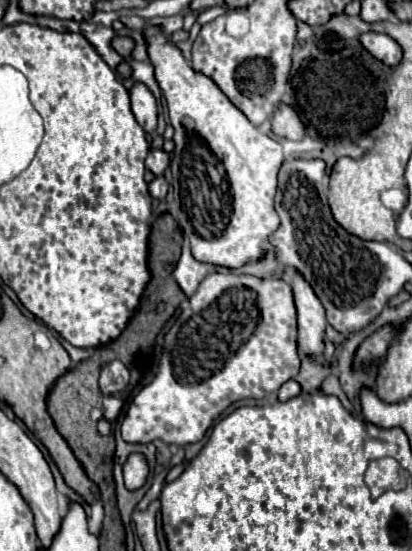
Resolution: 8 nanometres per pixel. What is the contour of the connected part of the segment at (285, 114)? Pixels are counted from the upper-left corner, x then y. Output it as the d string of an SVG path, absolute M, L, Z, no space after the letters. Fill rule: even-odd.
M279 104L273 114L273 132L289 140L301 140L305 136L305 124L301 122L295 108L287 104Z

